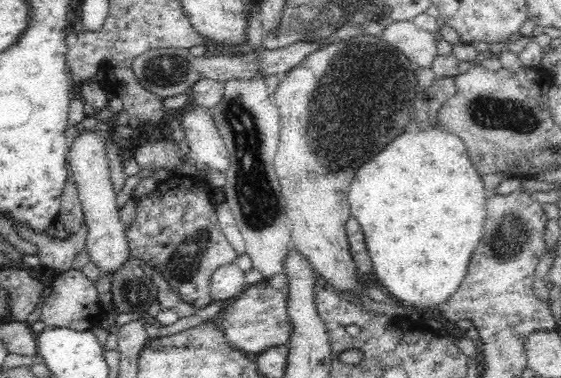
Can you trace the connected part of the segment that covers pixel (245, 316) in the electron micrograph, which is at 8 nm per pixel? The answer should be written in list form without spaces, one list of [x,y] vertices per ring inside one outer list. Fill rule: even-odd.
[[[263,281],[247,286],[242,295],[225,305],[223,311],[211,320],[221,318],[221,327],[225,332],[226,342],[236,350],[255,356],[273,346],[289,346],[291,322],[287,313],[287,293],[285,290],[272,288]]]

